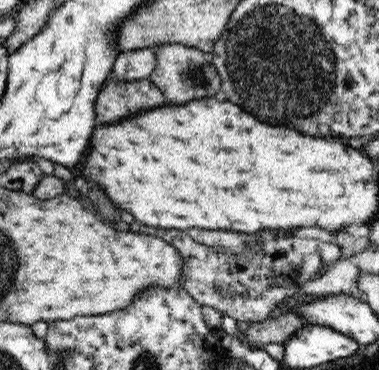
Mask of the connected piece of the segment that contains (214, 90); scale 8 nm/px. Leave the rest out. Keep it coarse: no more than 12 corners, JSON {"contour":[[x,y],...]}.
{"contour":[[154,48],[150,82],[165,103],[187,104],[221,90],[203,51]]}

